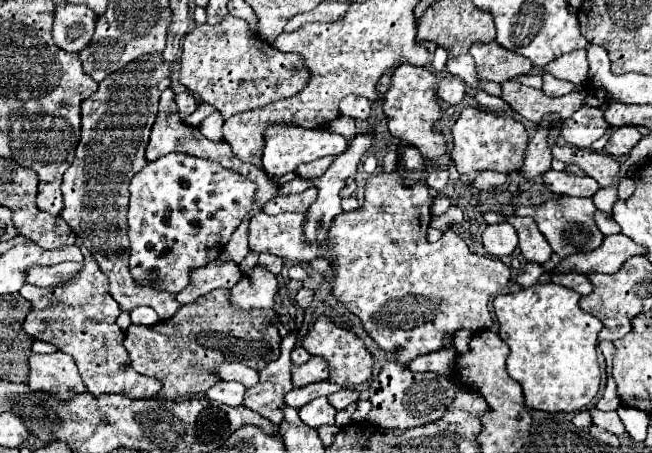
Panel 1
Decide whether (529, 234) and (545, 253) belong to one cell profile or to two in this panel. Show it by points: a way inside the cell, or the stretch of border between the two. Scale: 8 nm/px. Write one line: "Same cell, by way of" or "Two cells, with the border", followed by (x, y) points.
Same cell, by way of (537, 243)

